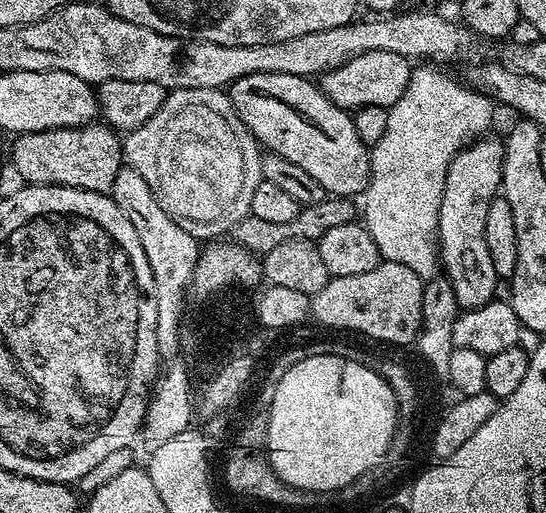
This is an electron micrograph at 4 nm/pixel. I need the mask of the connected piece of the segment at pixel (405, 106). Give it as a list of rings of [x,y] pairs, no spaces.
[[[415,66],[404,97],[388,109],[388,129],[369,148],[370,183],[364,192],[366,204],[360,207],[364,225],[383,260],[408,265],[412,273],[423,277],[436,271],[438,210],[448,165],[467,143],[489,132],[486,130],[496,110],[489,95],[457,83],[450,75],[441,75],[434,67]]]

